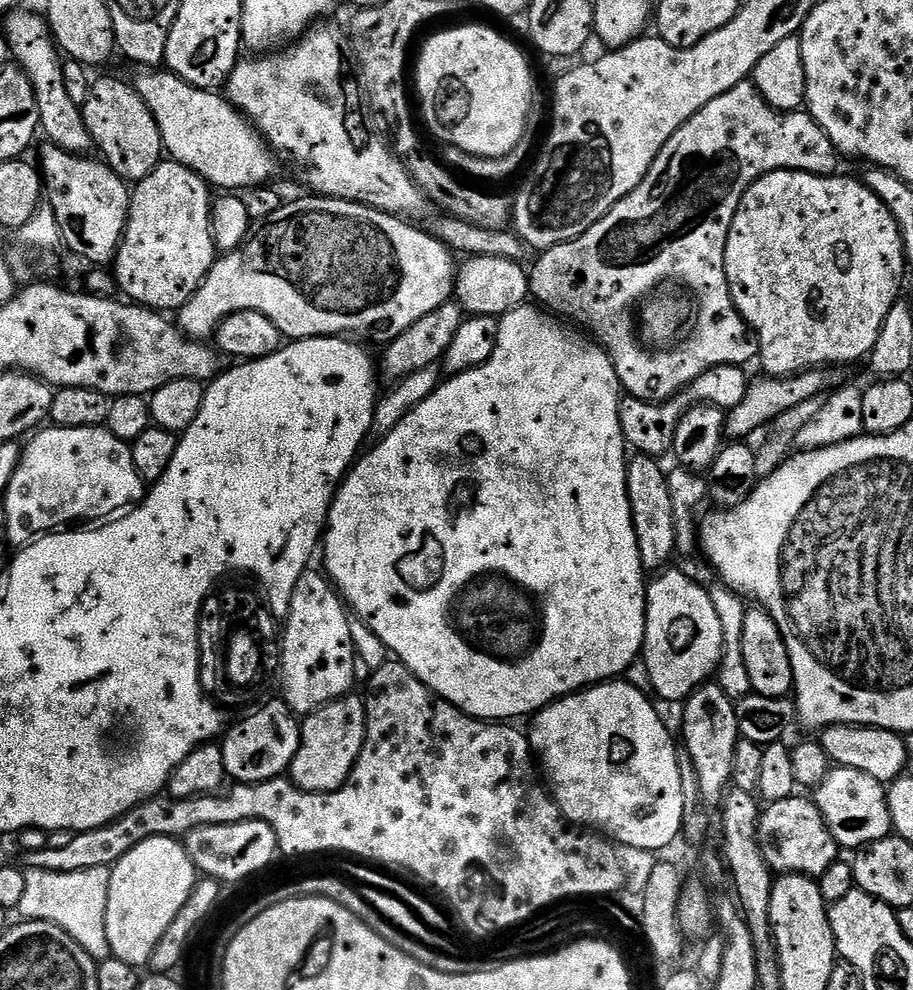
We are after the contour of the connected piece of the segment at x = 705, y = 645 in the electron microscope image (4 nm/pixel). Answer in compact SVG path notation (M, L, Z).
M676 566L661 571L653 580L656 581L653 584L651 581L646 588L648 609L642 661L649 670L652 692L660 695L661 701L684 702L697 688L709 683L719 669L720 656L724 652L722 622L718 618L718 610L714 610L711 591L695 584L686 573L679 572Z

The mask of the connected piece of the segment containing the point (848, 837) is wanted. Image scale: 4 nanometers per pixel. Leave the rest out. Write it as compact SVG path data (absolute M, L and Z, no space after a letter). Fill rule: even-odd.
M833 767L814 790L814 799L841 849L859 850L893 835L886 785L878 778L870 778L870 774L862 774L862 770Z

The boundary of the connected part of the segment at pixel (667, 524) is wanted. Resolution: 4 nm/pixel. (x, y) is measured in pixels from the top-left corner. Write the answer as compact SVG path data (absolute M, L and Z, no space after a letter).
M636 454L633 457L628 460L626 490L630 498L634 534L638 538L638 554L645 573L656 574L667 569L673 563L672 556L677 555L674 507L668 489L668 472L655 456Z

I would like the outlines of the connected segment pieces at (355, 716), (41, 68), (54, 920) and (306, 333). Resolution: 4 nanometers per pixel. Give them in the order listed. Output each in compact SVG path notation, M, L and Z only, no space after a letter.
M349 694L314 710L303 717L300 725L300 745L287 775L297 788L307 792L333 792L341 788L352 773L358 754L364 745L368 729L368 711L361 697Z
M12 10L7 13L8 21L4 24L3 39L8 41L8 51L11 59L28 75L34 86L34 98L38 102L38 118L40 119L39 131L48 135L47 143L53 148L61 148L75 156L82 156L93 151L92 135L86 130L84 113L81 105L70 102L70 94L66 94L66 82L64 81L64 60L56 41L52 38L52 30L48 26L47 19L36 12L20 12Z
M30 868L24 872L26 894L22 894L19 915L25 920L45 920L70 934L86 954L99 962L112 955L110 938L106 938L106 898L110 890L111 868L81 872L47 872Z
M335 198L312 199L316 200L292 200L289 204L288 201L281 203L280 209L269 220L263 221L239 248L234 249L233 252L223 253L217 259L206 274L204 281L198 286L198 290L178 310L178 316L180 316L178 327L184 335L204 342L215 337L216 327L230 314L257 312L266 314L266 318L270 318L270 322L274 322L274 326L278 326L281 337L287 338L289 341L305 340L311 336L344 336L345 334L356 334L352 332L368 332L370 339L377 340L380 346L384 346L388 341L398 338L406 330L410 330L410 326L414 326L414 322L418 322L418 318L426 318L426 314L430 314L430 310L438 310L438 306L449 303L452 277L455 275L458 264L457 261L452 261L455 260L454 256L448 251L447 246L435 240L427 230L423 227L415 228L412 225L415 223L409 222L407 219L391 216L389 212L380 212L377 208L371 208L365 204L355 204L349 200Z

